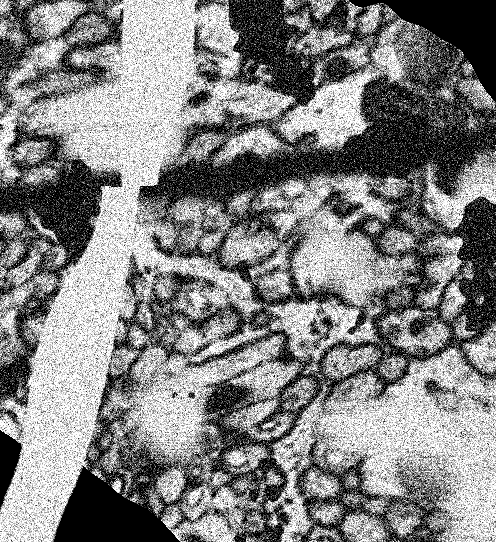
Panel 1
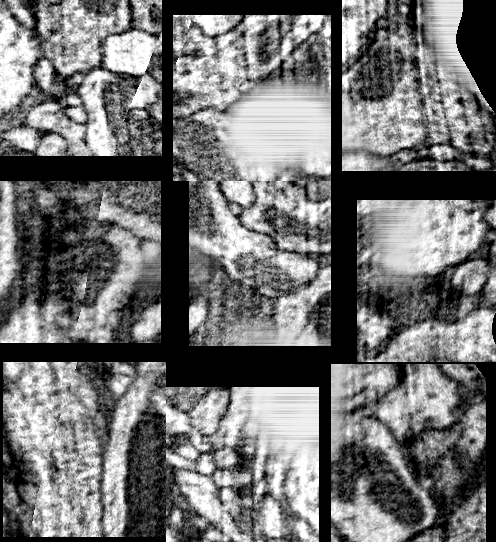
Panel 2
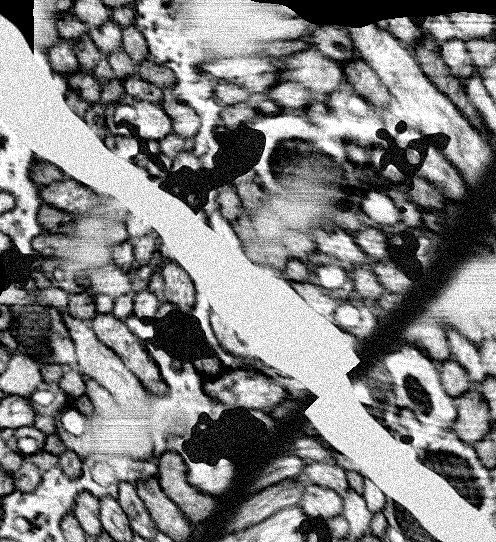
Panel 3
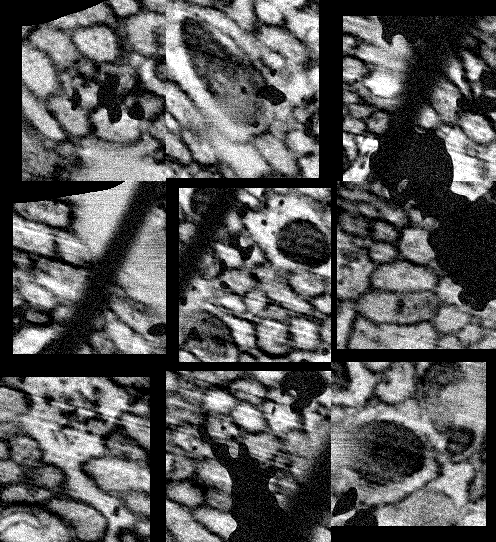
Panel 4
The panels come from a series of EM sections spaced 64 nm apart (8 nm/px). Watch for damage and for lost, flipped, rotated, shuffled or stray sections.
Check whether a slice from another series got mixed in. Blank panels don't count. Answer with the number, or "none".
2

